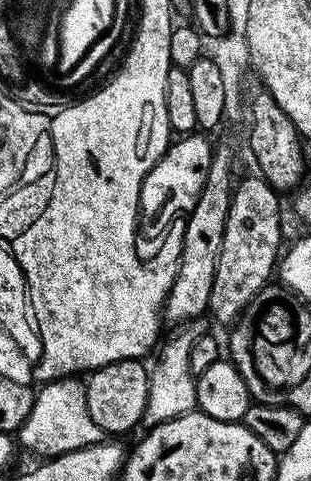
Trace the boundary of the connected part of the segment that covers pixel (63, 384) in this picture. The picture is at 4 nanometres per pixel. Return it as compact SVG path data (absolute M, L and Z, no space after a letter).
M75 376L52 379L44 384L47 385L38 389L33 408L17 432L18 443L41 458L52 458L82 447L98 445L105 435L89 413L86 385Z

